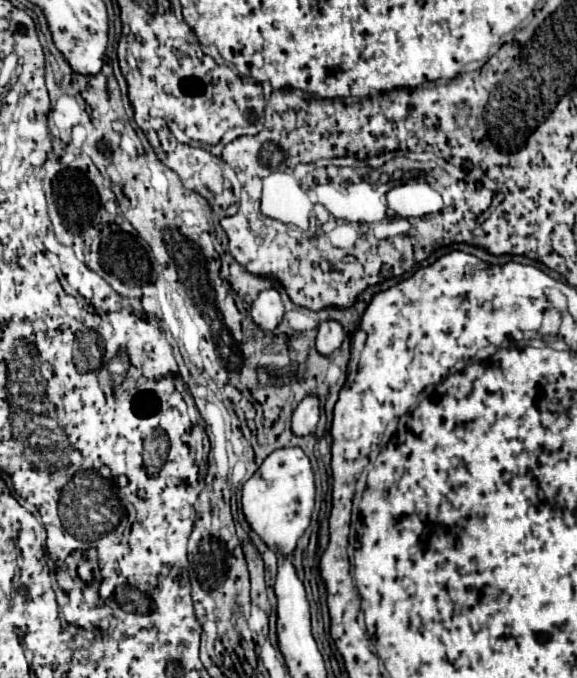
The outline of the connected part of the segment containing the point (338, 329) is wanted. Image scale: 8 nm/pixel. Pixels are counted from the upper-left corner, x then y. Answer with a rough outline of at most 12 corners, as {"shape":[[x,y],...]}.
{"shape":[[338,321],[320,323],[316,337],[324,357],[340,349],[344,331]]}

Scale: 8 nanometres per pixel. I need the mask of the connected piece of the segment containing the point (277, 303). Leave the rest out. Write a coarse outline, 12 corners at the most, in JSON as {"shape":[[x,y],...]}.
{"shape":[[276,289],[262,291],[252,303],[252,321],[276,329],[284,305]]}

